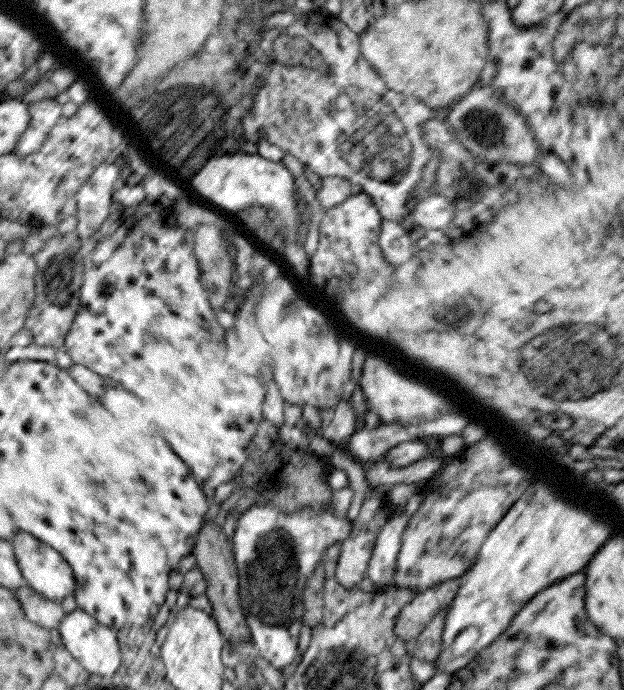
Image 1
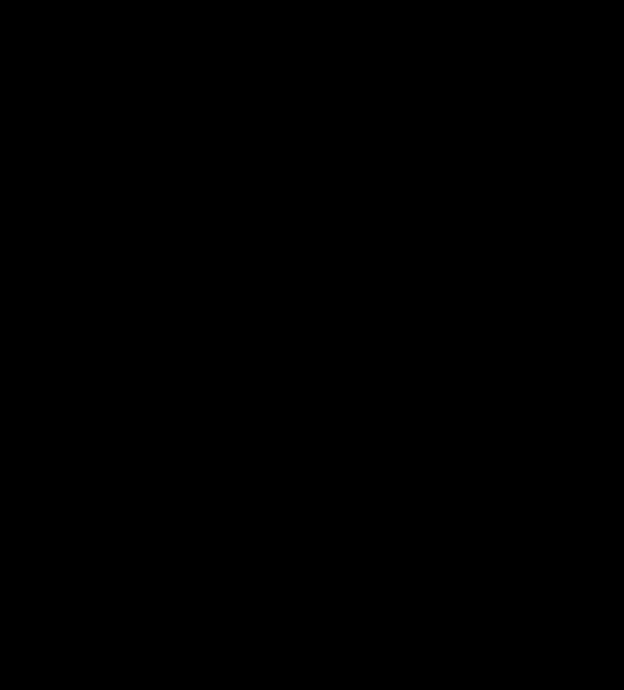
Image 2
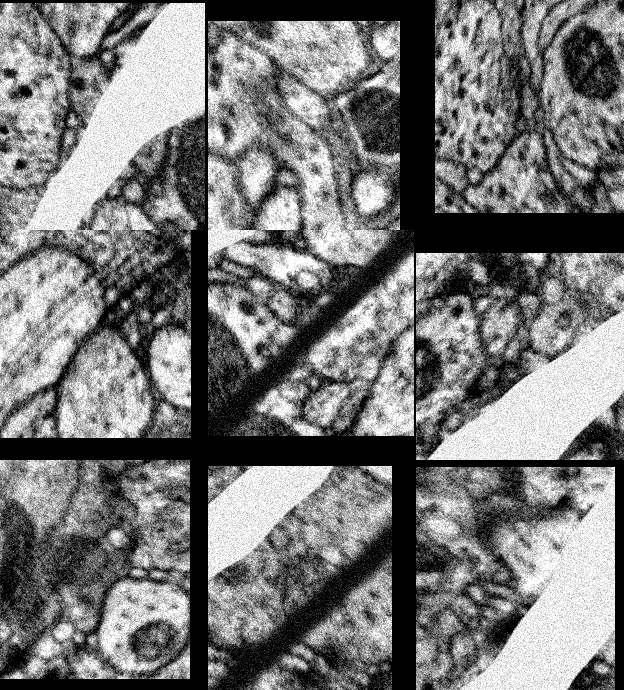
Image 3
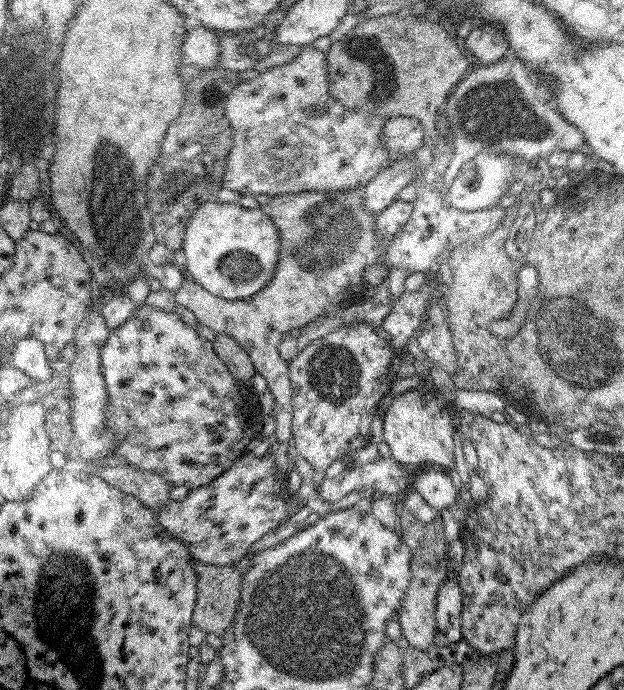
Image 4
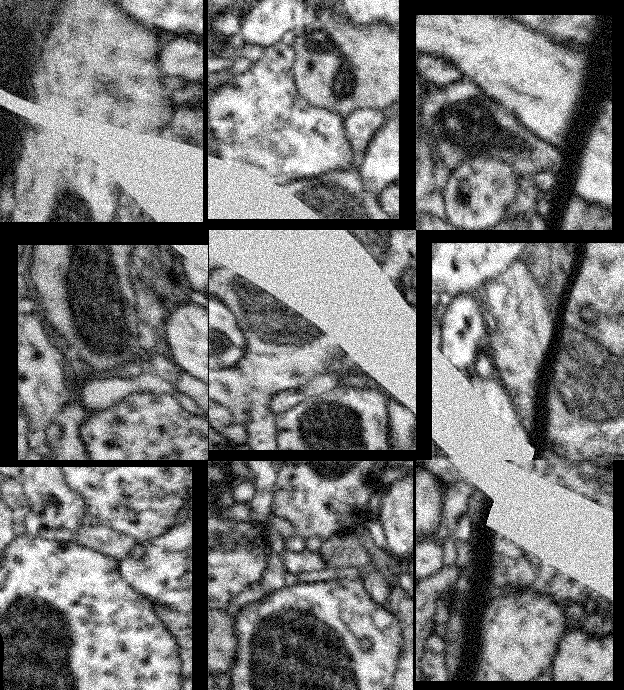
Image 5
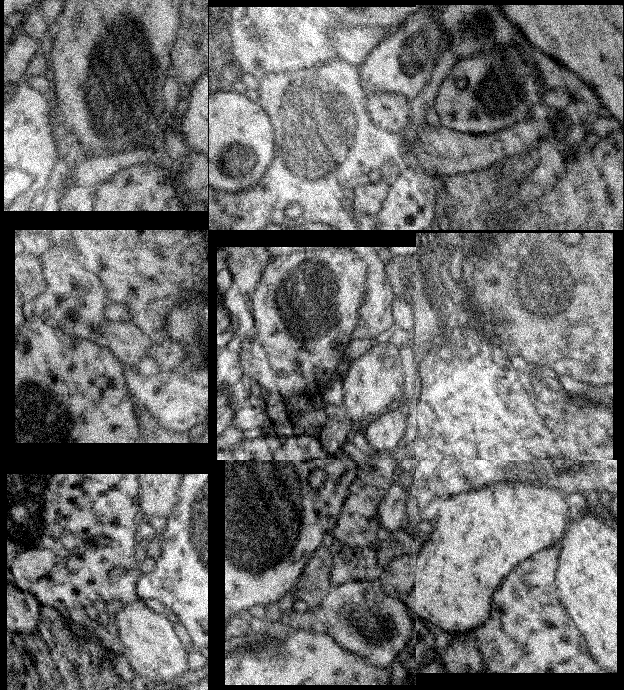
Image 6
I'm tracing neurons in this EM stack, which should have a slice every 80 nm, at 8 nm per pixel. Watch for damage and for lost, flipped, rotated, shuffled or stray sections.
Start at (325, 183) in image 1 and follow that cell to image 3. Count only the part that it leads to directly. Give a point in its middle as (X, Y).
(254, 179)

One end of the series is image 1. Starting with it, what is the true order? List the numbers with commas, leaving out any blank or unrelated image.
1, 3, 4, 5, 6

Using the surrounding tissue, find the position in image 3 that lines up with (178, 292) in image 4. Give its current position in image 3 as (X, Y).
(82, 671)

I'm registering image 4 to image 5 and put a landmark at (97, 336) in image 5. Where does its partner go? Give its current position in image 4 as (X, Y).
(117, 255)

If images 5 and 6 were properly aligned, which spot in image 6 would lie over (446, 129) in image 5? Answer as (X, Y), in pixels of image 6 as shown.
(456, 32)

